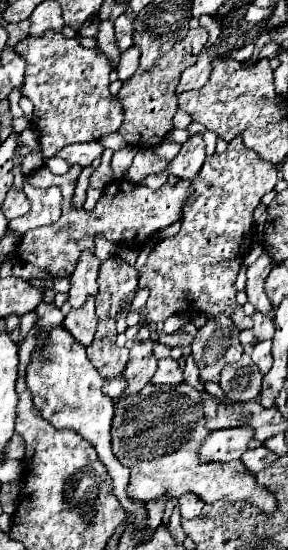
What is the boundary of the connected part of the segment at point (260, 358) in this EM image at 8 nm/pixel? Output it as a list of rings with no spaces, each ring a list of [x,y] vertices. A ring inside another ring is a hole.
[[[258,341],[254,345],[254,351],[252,351],[252,361],[260,367],[262,373],[270,371],[272,367],[272,353],[270,353],[270,341]]]

